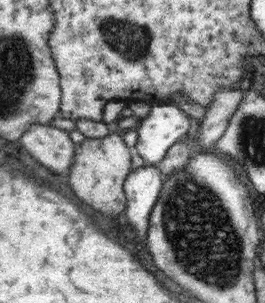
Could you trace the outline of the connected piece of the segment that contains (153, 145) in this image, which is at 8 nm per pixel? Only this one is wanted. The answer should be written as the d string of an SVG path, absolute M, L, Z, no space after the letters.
M153 103L146 117L136 122L136 155L146 163L158 163L166 149L188 133L188 117L173 103Z

